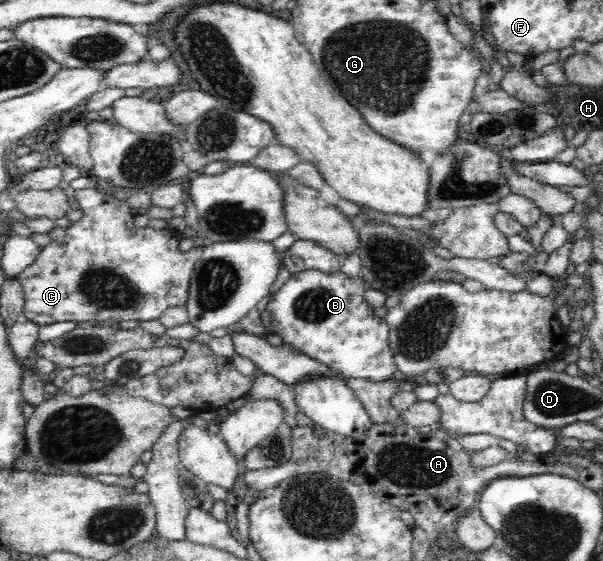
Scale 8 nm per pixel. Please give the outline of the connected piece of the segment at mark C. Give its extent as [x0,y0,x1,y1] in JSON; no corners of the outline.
[18,186,203,325]

